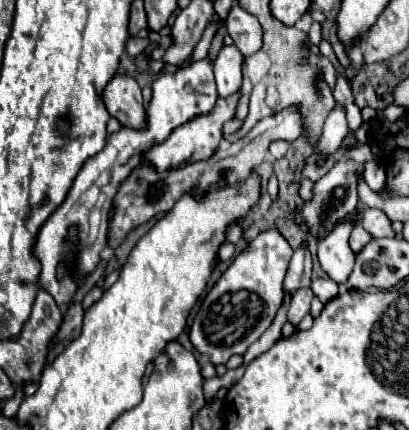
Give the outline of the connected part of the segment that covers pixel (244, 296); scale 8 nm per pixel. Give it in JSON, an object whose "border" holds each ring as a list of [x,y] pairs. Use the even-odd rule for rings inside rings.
{"border":[[[277,229],[257,235],[247,249],[235,257],[229,269],[221,275],[215,287],[203,299],[189,337],[199,353],[207,353],[213,365],[227,363],[231,355],[243,355],[247,347],[257,341],[275,319],[283,303],[283,281],[291,261],[293,249]]]}

